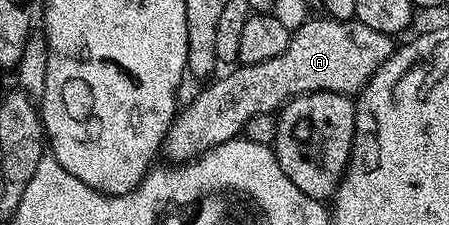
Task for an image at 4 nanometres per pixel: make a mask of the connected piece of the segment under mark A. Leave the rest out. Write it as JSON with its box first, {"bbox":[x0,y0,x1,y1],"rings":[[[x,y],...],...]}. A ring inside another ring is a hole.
{"bbox":[164,17,396,165],"rings":[[[310,17],[300,24],[280,57],[235,66],[227,70],[230,72],[223,79],[215,78],[206,85],[211,87],[204,88],[187,107],[185,104],[175,114],[174,123],[166,134],[164,155],[170,158],[167,160],[181,165],[216,145],[237,139],[250,118],[260,113],[274,115],[297,95],[331,91],[357,96],[376,69],[380,69],[396,50],[395,40],[376,29],[368,29],[359,19],[321,18]]]}

